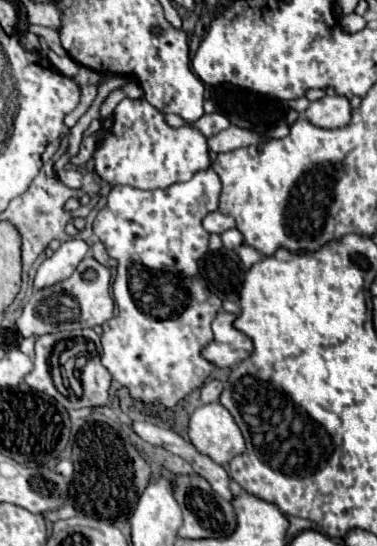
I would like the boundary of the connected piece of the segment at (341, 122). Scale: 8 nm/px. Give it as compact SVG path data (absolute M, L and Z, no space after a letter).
M324 96L316 102L310 102L308 110L304 112L308 122L320 128L340 128L346 126L350 120L350 102L344 96Z

